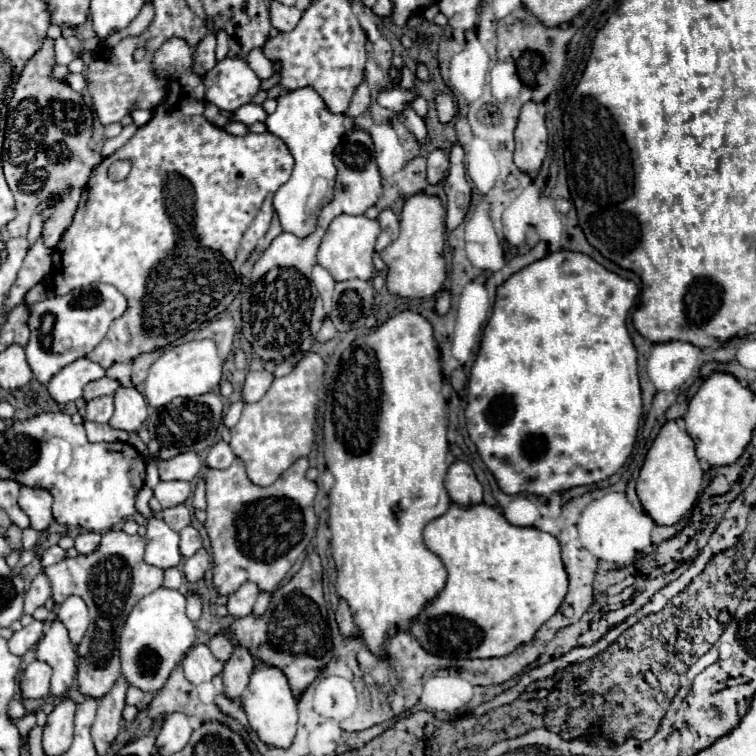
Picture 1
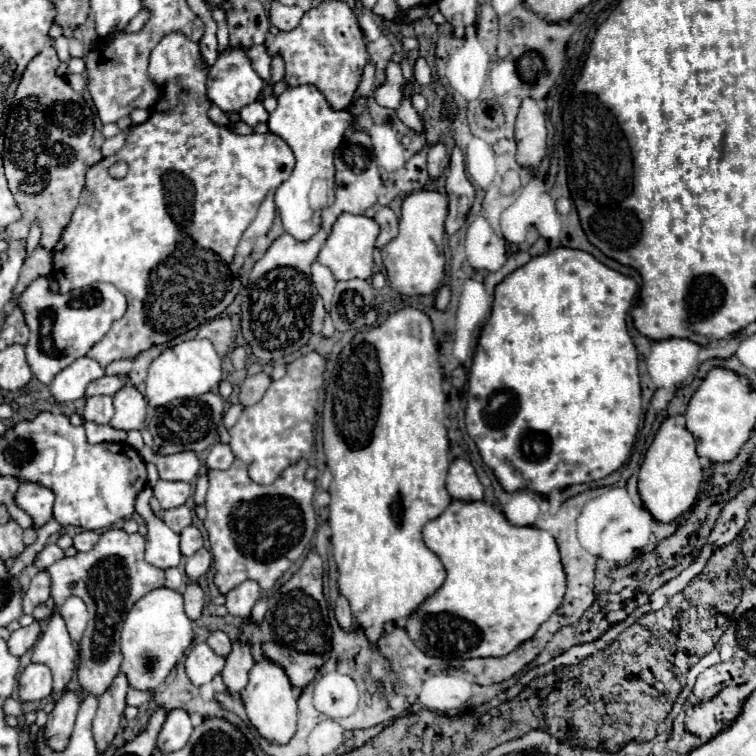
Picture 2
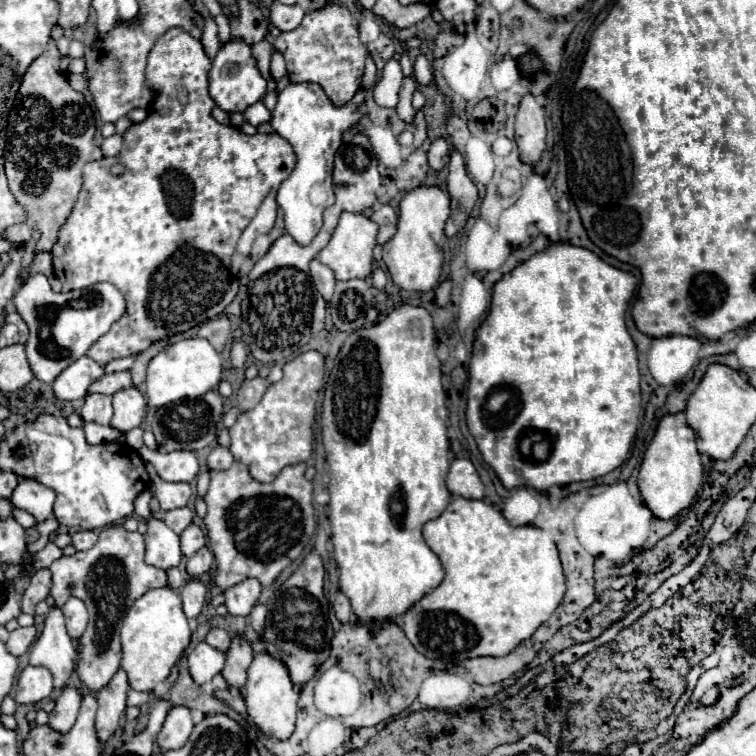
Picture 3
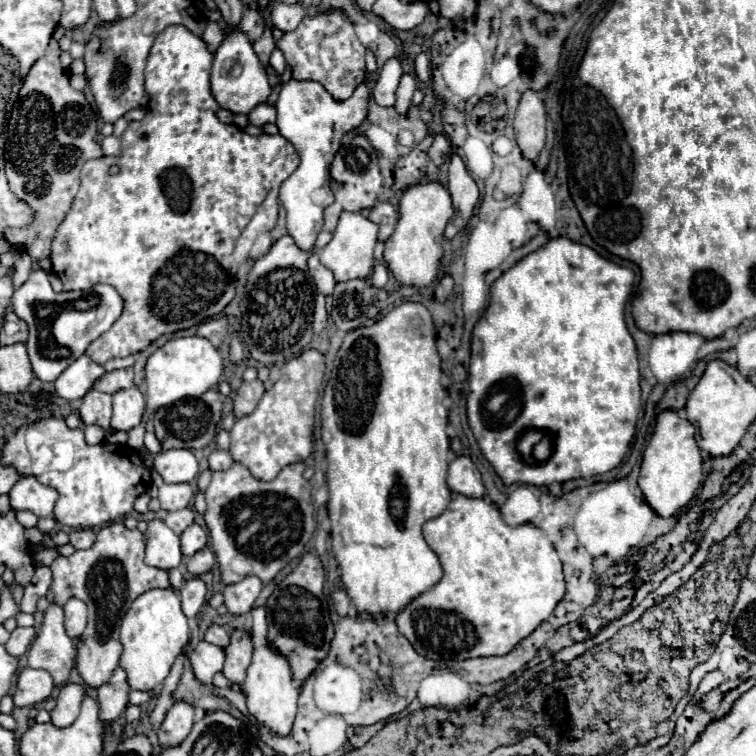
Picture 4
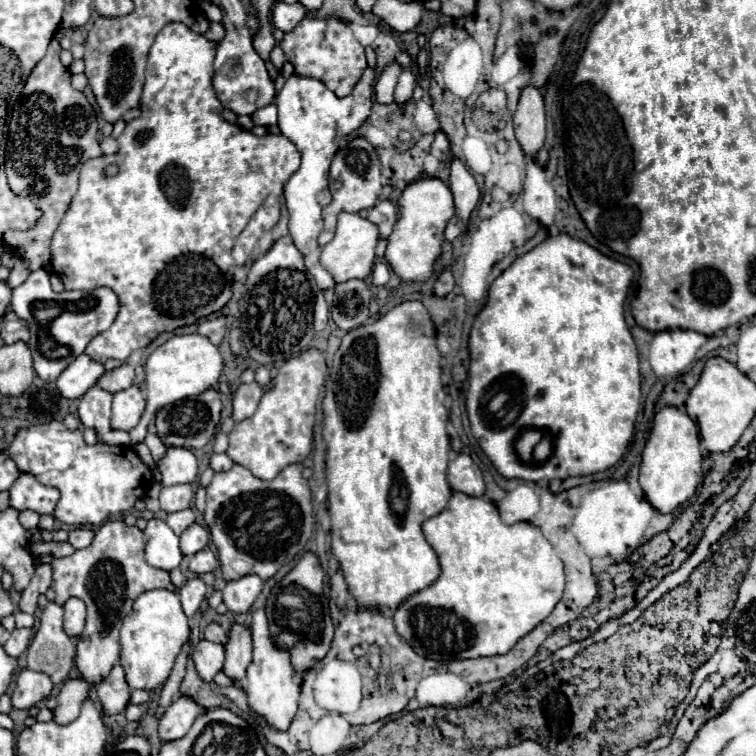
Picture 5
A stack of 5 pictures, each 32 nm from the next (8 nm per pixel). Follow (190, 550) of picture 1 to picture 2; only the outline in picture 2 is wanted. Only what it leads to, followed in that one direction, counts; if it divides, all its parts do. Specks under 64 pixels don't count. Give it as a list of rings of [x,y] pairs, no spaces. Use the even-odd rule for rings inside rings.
[[[188,526],[188,528],[184,528],[180,532],[180,552],[186,558],[192,556],[196,550],[200,550],[202,544],[204,544],[204,540],[202,540],[202,534],[200,534],[200,530],[196,526]]]

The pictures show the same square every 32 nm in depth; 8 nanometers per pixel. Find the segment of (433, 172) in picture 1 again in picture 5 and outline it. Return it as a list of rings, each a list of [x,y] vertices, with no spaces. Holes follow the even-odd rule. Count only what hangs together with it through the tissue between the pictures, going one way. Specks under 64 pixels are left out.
[[[436,132],[434,134],[434,142],[432,142],[432,148],[430,148],[430,154],[434,158],[438,158],[438,162],[446,162],[452,158],[452,152],[450,152],[450,142],[446,138],[444,132]]]

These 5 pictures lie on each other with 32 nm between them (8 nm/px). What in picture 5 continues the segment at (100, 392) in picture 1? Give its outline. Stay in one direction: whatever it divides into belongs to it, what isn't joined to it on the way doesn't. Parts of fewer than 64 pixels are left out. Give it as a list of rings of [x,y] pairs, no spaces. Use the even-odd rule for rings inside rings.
[[[120,366],[120,368],[114,368],[110,372],[106,372],[98,382],[96,386],[114,394],[118,390],[124,390],[124,388],[130,388],[134,384],[134,368],[132,366]]]

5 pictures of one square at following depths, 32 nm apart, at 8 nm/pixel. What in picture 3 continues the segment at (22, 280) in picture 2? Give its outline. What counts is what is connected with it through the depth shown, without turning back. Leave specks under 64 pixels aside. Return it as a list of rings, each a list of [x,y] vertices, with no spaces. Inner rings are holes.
[[[36,252],[30,268],[28,268],[28,276],[34,276],[36,272],[44,272],[44,276],[52,276],[52,254],[50,252]]]

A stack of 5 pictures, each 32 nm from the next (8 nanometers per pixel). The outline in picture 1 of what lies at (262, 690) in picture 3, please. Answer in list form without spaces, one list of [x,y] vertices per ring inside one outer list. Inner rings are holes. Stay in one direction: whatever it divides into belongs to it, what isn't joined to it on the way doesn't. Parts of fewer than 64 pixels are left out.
[[[264,666],[262,670],[252,672],[248,690],[242,696],[242,706],[246,710],[250,728],[258,734],[260,742],[274,746],[274,748],[288,748],[296,736],[296,720],[298,720],[298,706],[296,698],[290,692],[286,676],[274,668]]]

